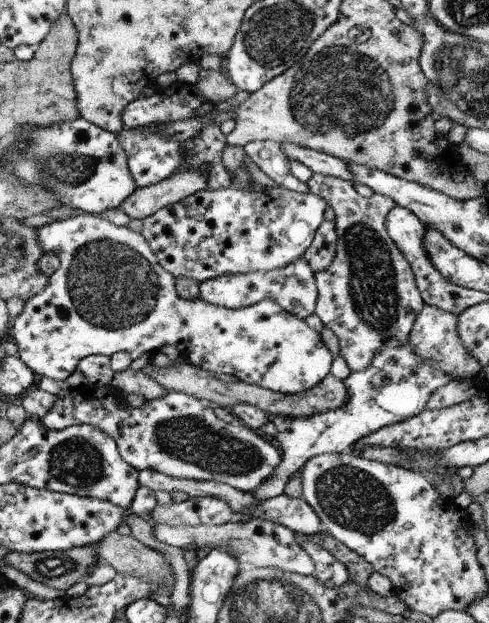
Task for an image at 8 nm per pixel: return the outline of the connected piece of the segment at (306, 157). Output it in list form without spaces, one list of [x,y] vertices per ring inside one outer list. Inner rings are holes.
[[[284,142],[281,146],[288,159],[290,157],[297,159],[300,163],[304,163],[314,174],[332,176],[347,182],[353,182],[352,170],[345,161],[296,144]]]

